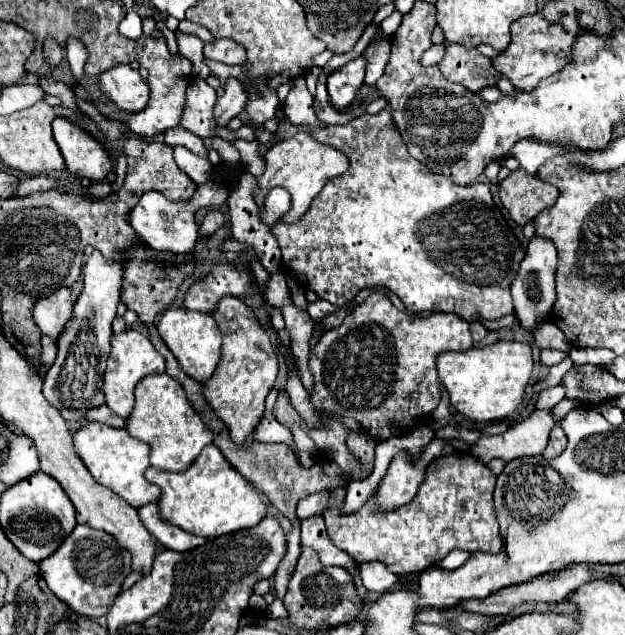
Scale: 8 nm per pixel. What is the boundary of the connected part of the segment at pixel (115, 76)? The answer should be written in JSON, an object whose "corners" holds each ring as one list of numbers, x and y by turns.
{"corners":[[128,64,114,66,100,74,98,90,126,112,140,112,148,102,148,84]]}

